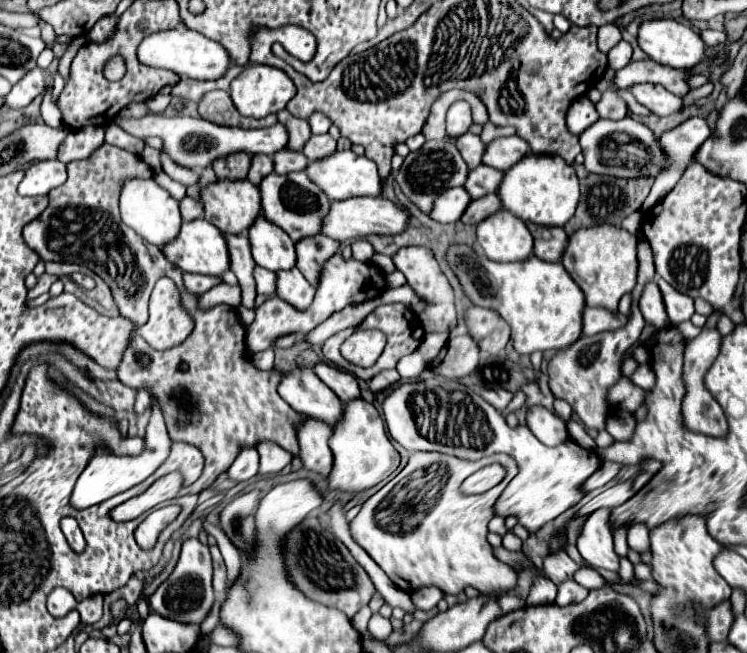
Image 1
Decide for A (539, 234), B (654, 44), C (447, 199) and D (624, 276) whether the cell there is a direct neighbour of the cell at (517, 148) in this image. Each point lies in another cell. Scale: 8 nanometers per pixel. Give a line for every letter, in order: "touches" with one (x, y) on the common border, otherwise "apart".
A: apart
B: apart
C: apart
D: apart

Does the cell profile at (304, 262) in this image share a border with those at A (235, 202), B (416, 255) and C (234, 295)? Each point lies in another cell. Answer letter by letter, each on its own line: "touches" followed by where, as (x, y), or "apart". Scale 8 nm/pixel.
A: apart
B: apart
C: apart

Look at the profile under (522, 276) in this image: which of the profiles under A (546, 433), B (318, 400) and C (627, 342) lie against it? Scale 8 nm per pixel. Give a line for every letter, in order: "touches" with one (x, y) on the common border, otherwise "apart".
A: apart
B: apart
C: touches (570, 346)

